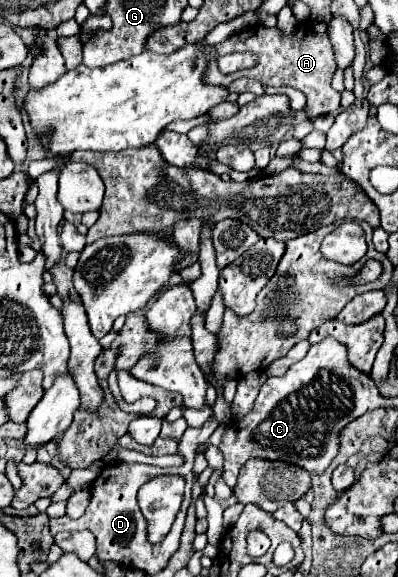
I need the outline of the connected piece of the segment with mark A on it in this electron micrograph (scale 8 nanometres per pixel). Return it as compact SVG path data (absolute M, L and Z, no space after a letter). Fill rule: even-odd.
M305 20L297 24L293 36L281 36L277 28L267 28L267 26L251 26L239 34L233 34L225 42L217 44L217 54L225 56L229 52L255 52L257 54L257 64L247 70L239 70L233 74L223 74L217 68L217 60L209 62L205 80L207 84L223 84L229 86L233 80L247 76L255 78L267 86L293 86L301 90L307 96L307 108L309 116L323 116L323 114L335 114L339 110L341 102L341 92L337 92L331 86L331 78L335 72L335 60L333 60L333 48L327 36L327 24L323 22L313 22Z

